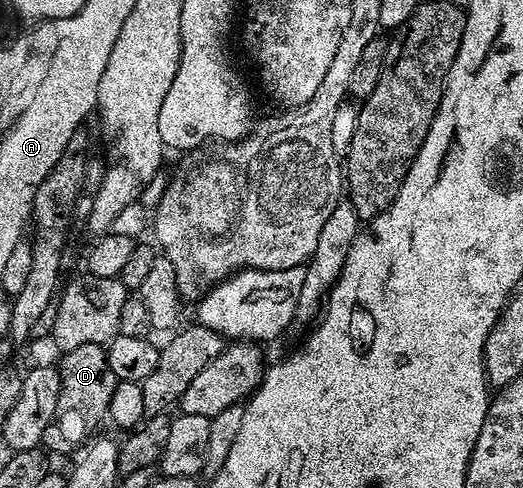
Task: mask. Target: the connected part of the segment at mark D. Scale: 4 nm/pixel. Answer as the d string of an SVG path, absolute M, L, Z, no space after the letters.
M100 344L77 345L77 349L66 352L57 363L61 377L61 393L57 397L55 422L45 440L52 452L66 447L86 444L96 434L99 422L107 419L109 401L113 401L113 389L117 382L113 369L109 369L107 352Z

